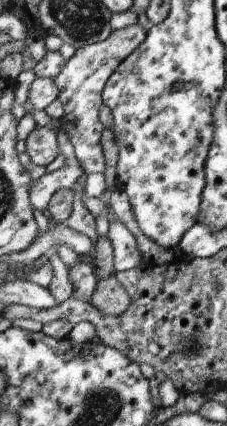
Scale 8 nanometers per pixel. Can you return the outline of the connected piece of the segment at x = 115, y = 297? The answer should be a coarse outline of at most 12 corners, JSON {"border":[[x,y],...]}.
{"border":[[111,277],[96,282],[91,301],[105,315],[128,311],[132,299]]}

